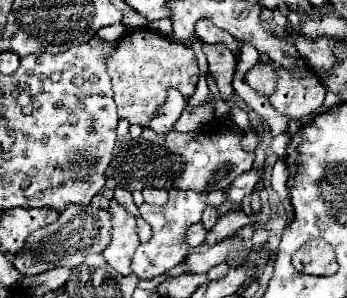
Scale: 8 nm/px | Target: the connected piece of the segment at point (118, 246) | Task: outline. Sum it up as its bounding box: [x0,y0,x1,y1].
[102,198,140,276]

